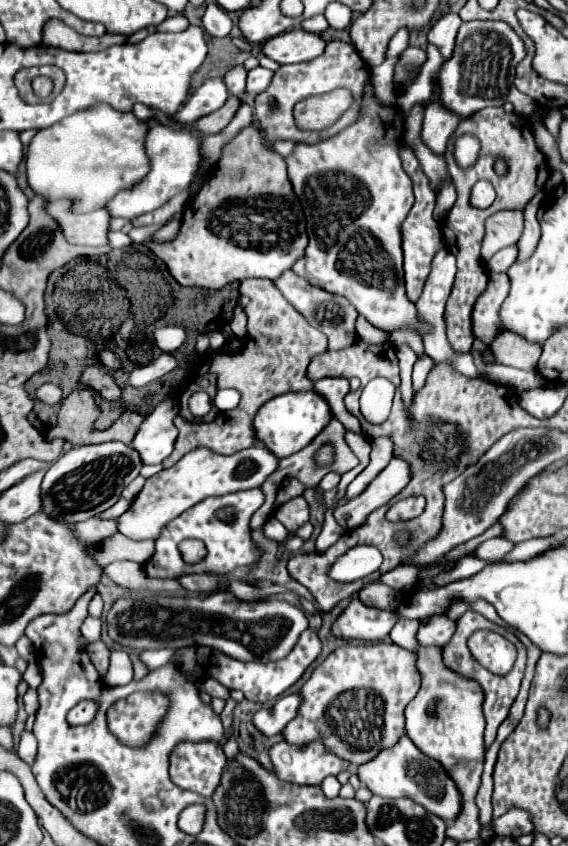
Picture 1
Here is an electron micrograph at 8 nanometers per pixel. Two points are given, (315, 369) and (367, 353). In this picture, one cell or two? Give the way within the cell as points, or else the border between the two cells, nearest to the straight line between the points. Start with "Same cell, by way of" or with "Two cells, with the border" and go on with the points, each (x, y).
Same cell, by way of (353, 367)

